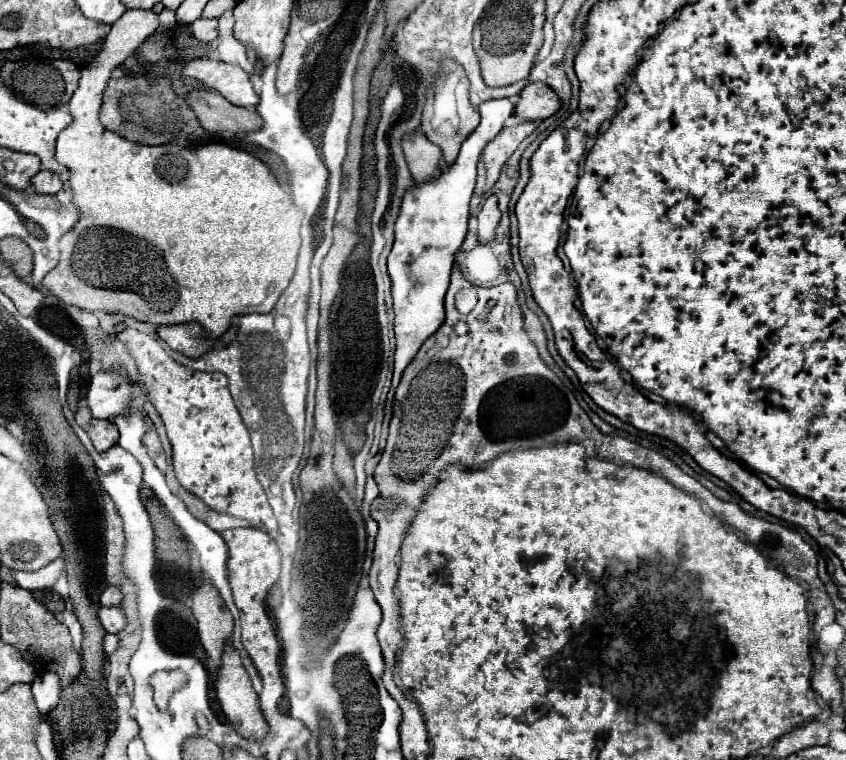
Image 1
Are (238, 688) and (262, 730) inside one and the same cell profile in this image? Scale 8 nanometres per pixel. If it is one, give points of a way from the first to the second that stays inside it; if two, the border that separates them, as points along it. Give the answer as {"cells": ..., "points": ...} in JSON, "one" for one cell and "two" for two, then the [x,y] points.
{"cells":"one","points":[[249,709]]}

